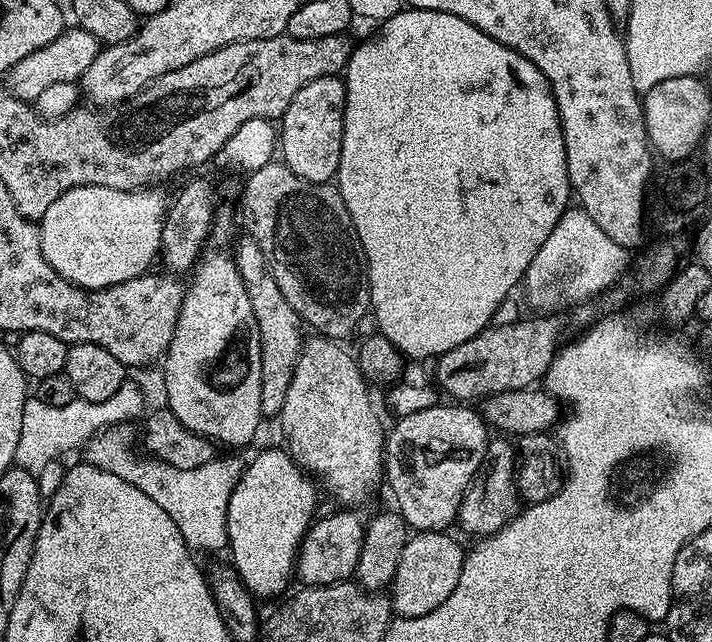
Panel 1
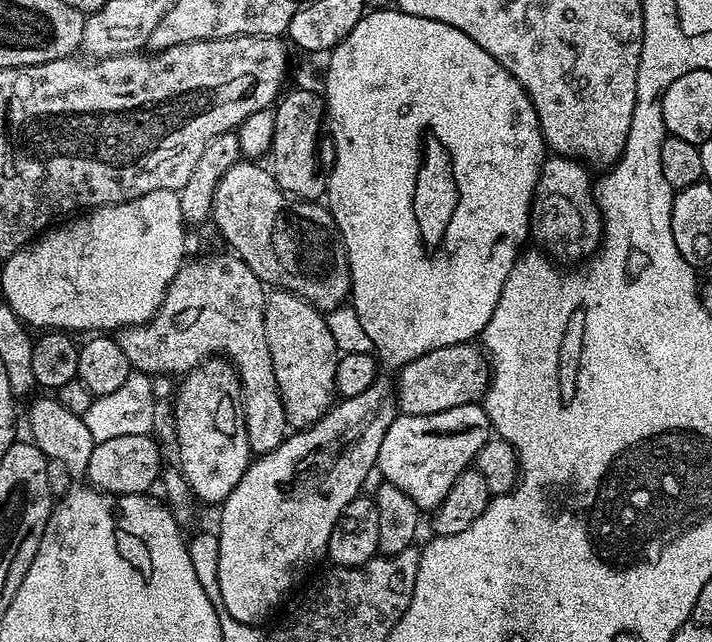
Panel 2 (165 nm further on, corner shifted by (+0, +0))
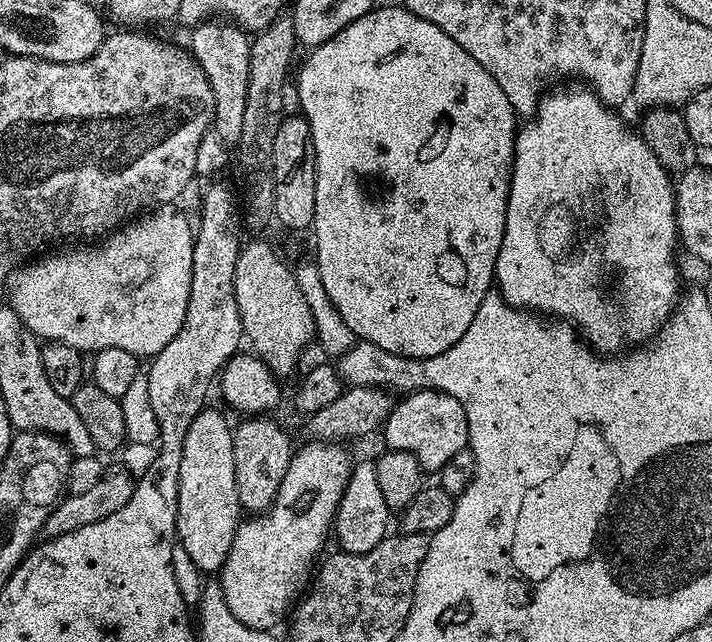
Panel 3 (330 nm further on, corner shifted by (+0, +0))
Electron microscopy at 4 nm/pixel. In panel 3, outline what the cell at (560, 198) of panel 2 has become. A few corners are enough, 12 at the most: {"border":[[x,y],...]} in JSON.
{"border":[[584,86],[516,133],[494,284],[616,354],[681,292],[676,190]]}

